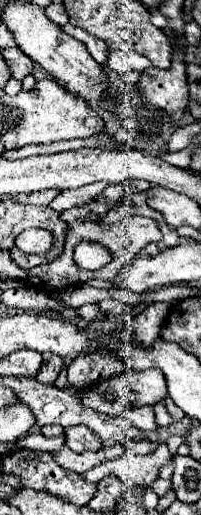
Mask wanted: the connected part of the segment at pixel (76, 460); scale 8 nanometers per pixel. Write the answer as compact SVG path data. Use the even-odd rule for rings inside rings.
M67 446L59 448L57 452L51 452L55 456L55 460L65 468L65 470L71 470L71 472L85 472L89 468L93 468L95 464L101 464L101 462L107 462L107 460L113 460L113 458L119 458L121 452L119 448L101 448L97 452L85 452L85 454L73 454Z

